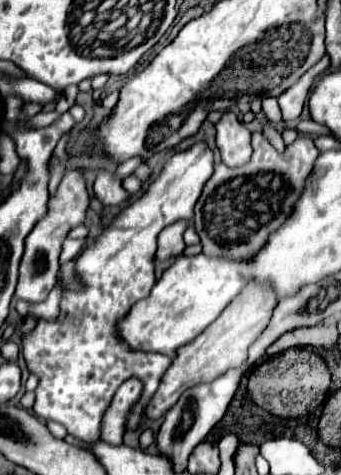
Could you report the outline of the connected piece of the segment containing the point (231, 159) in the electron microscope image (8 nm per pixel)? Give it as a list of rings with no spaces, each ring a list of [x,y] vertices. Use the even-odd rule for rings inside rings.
[[[222,112],[222,118],[216,122],[216,146],[222,154],[222,162],[228,166],[246,164],[252,156],[250,130],[236,118],[232,112]]]

